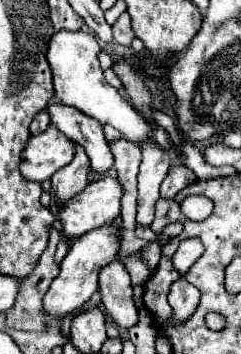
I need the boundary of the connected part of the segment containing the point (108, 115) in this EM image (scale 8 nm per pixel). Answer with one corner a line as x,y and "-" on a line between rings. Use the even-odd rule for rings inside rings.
58,31
52,35
50,45
48,45
48,63
54,73
56,99
64,105
70,105
70,107
82,111
84,115
88,115
92,119
98,119
100,123
110,123
114,129
124,133
124,139
128,139
132,143
142,143
146,139
152,139
158,145
162,145
164,149
168,149
170,147
168,133
162,127
146,121
138,111
132,109
132,105
114,87
110,87
106,83
104,73
98,63
100,51
102,49
92,33

